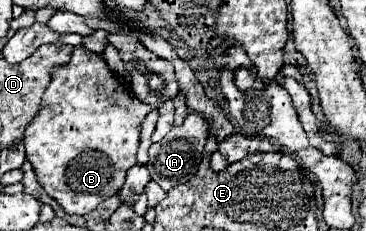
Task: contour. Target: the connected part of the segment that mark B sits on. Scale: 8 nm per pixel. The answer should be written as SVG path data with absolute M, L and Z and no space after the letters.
M77 46L71 52L71 62L55 66L51 84L43 94L39 114L23 132L23 144L27 160L33 164L39 184L45 192L57 200L57 204L67 214L89 214L103 200L117 194L123 188L125 174L131 166L137 164L135 154L139 146L139 126L143 118L151 112L149 106L143 106L139 98L129 94L129 90L119 82L119 78L109 70L101 54Z

